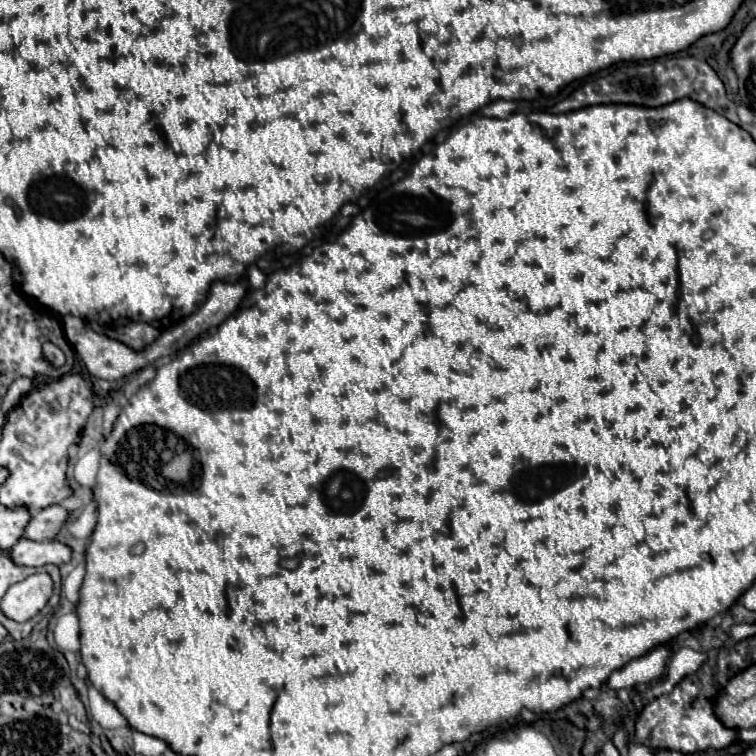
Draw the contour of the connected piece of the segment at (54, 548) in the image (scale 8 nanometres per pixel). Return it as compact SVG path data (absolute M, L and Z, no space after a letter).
M22 538L12 548L12 560L22 566L44 566L44 564L66 564L72 558L70 546L66 546L60 540L48 540L48 542L32 542Z

